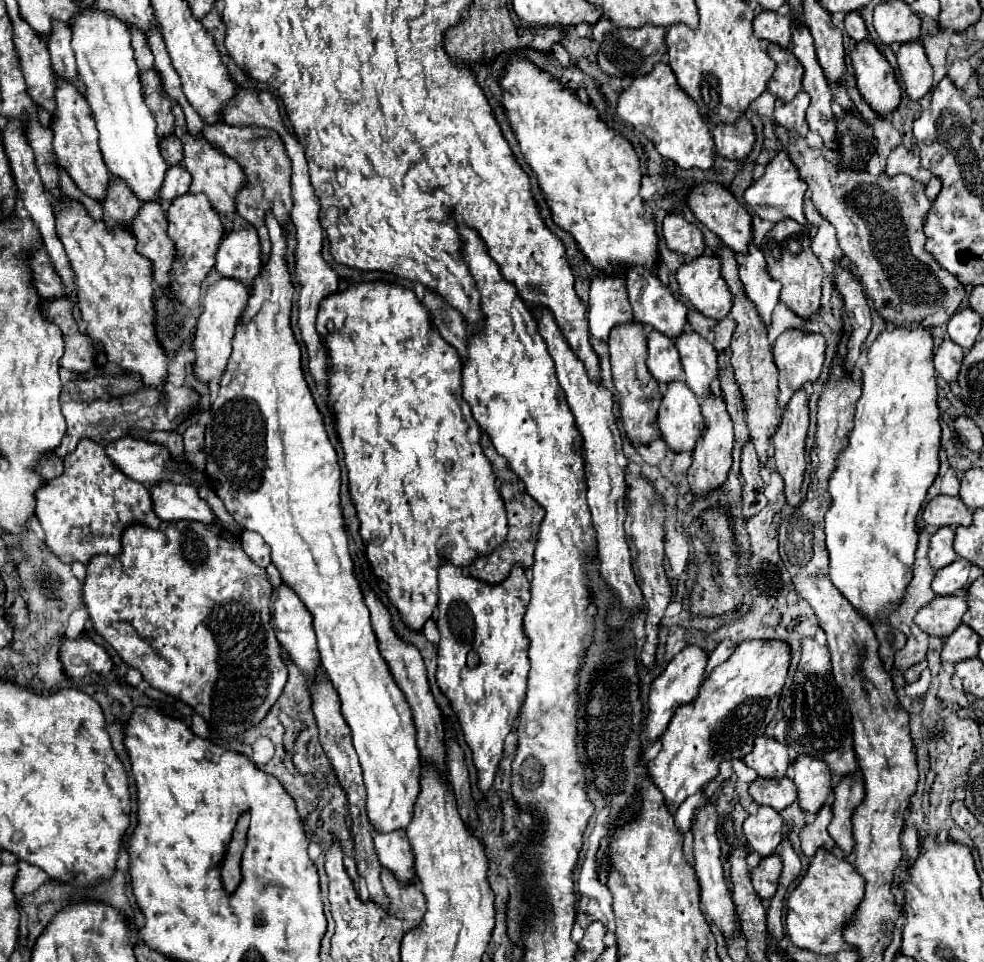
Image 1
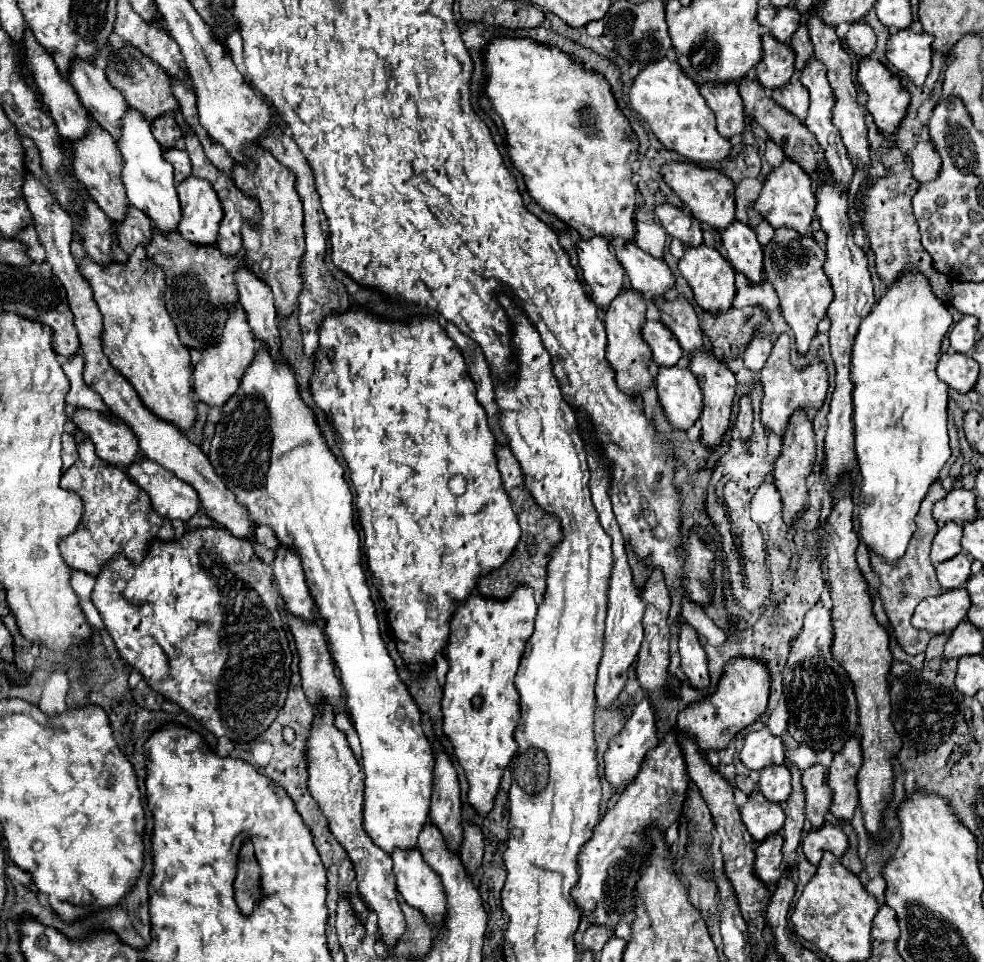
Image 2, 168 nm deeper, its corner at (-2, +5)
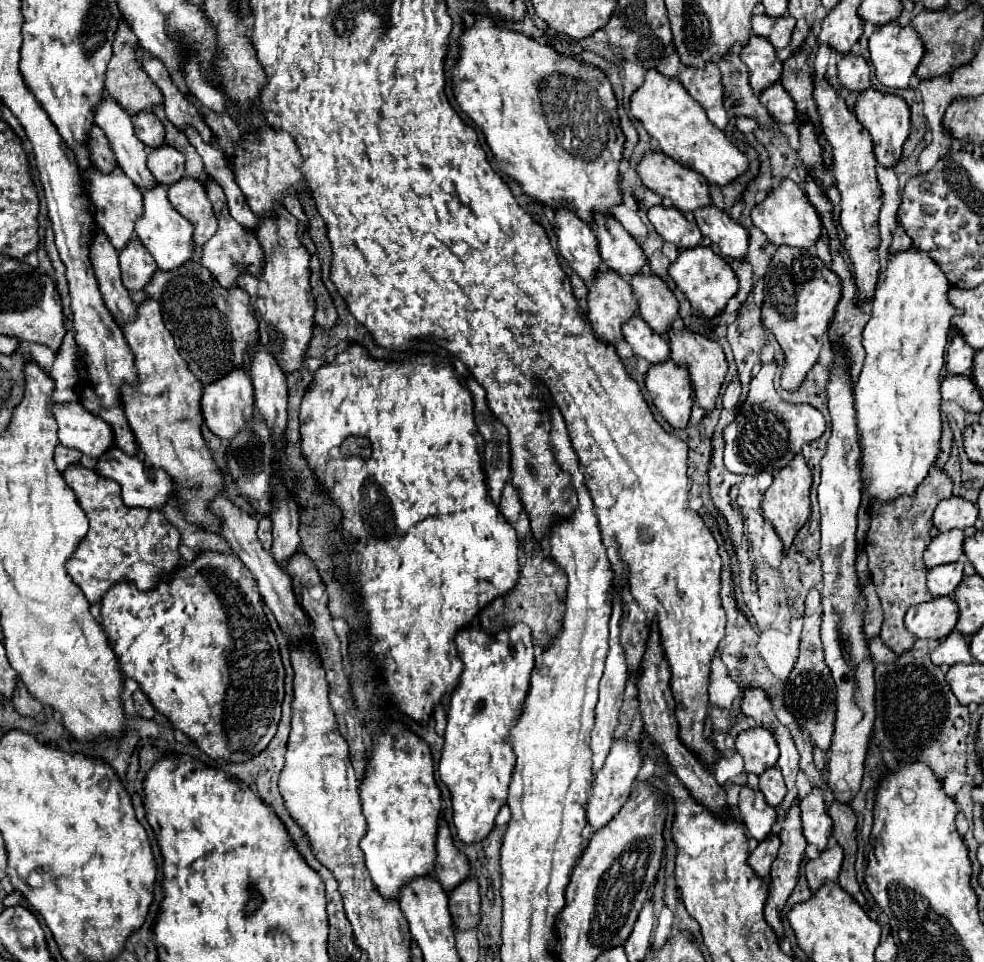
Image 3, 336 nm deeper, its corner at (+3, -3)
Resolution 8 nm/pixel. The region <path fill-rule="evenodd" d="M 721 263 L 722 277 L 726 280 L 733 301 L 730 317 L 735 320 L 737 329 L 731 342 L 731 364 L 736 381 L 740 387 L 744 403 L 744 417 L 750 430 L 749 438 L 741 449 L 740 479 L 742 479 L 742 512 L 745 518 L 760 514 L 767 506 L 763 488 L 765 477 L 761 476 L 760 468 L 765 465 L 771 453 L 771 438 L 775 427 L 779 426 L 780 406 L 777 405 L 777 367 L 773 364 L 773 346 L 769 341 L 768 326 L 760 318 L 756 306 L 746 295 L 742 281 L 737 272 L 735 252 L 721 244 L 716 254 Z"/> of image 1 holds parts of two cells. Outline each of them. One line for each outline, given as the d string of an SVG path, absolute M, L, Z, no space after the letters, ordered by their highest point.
M721 244L716 254L721 263L722 277L726 280L733 301L730 317L737 329L731 342L731 364L740 387L744 403L744 417L750 430L749 438L755 446L760 464L765 465L771 453L771 438L775 427L779 426L780 406L777 405L777 367L773 364L773 346L769 341L768 326L760 318L756 306L746 295L737 272L735 252Z
M748 438L741 449L740 479L742 479L742 512L745 518L760 514L767 506L763 488L766 484L765 477L761 476L762 464L751 438Z

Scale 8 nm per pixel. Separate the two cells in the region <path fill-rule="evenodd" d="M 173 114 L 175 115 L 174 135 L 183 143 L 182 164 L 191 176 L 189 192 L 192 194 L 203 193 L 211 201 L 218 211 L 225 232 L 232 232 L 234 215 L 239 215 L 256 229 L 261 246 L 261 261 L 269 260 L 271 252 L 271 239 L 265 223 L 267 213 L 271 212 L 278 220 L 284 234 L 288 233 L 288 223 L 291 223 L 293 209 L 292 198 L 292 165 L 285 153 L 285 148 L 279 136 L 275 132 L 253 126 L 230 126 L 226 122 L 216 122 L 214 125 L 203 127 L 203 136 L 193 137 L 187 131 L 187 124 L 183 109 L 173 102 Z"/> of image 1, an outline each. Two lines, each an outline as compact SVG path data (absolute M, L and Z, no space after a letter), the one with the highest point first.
M173 102L173 114L175 115L174 135L180 138L183 143L182 164L191 176L189 192L192 194L203 193L211 201L218 211L225 232L232 232L234 215L236 214L236 196L239 191L247 186L248 180L240 165L232 158L224 156L220 150L211 145L205 137L193 137L187 131L187 124L183 109Z
M216 122L203 127L203 137L211 145L236 161L247 177L247 186L236 196L236 214L256 229L261 246L261 261L269 260L271 239L265 223L267 213L271 212L278 220L284 234L288 233L288 223L291 223L293 209L292 198L292 165L285 153L285 148L275 132L253 126L230 126L226 122Z

